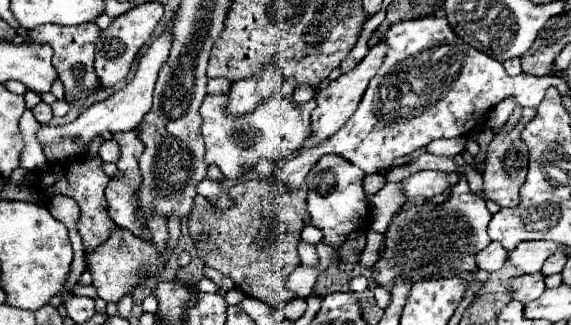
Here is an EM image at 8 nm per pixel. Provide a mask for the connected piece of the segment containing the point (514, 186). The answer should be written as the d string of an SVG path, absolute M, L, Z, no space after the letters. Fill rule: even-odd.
M523 109L519 125L509 133L499 133L489 143L485 167L483 167L483 181L485 181L485 195L487 199L493 199L499 207L515 207L519 203L519 191L525 183L527 175L527 145L519 139L519 133L523 125L535 117L535 109Z

